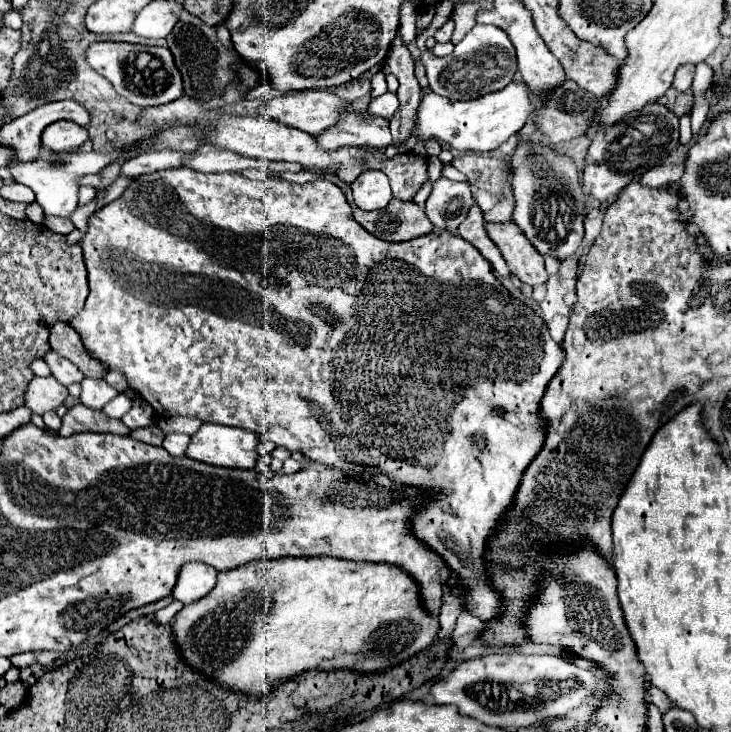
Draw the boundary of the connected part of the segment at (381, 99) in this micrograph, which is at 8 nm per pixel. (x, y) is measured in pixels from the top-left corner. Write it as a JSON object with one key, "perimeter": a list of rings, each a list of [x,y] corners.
{"perimeter":[[[384,94],[384,96],[378,96],[378,98],[372,98],[370,102],[370,112],[376,114],[376,116],[382,116],[390,121],[390,116],[398,110],[399,102],[396,98],[396,94]]]}

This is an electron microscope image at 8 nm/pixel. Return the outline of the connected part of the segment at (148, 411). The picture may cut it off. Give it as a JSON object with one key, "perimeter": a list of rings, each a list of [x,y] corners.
{"perimeter":[[[136,398],[136,400],[132,400],[130,412],[128,412],[122,420],[126,422],[126,426],[128,426],[130,430],[134,430],[134,428],[144,428],[144,426],[154,424],[154,410],[152,410],[150,404],[146,404],[142,398]]]}

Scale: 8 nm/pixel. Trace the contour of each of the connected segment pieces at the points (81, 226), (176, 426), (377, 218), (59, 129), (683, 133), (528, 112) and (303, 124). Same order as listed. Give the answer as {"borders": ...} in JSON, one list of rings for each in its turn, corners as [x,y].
{"borders":[[[[98,198],[90,200],[90,202],[88,202],[88,204],[84,204],[84,206],[78,206],[78,208],[74,210],[74,216],[70,218],[70,220],[72,220],[72,224],[74,224],[78,230],[86,232],[88,218],[90,218],[90,214],[94,214],[98,208],[100,208],[100,206],[98,206]]],[[[180,416],[180,418],[166,418],[166,420],[158,422],[158,426],[164,430],[164,434],[184,432],[184,434],[192,436],[192,434],[198,432],[198,428],[202,426],[202,420],[192,418],[192,416]]],[[[392,200],[386,208],[374,212],[354,208],[354,220],[376,238],[388,242],[412,240],[434,230],[434,224],[426,220],[422,208],[418,208],[414,202],[402,200]]],[[[58,120],[42,132],[42,144],[50,150],[78,150],[88,140],[88,130],[74,122]]],[[[684,115],[679,119],[680,144],[686,145],[692,138],[690,115]]],[[[510,82],[502,90],[490,92],[482,98],[468,100],[468,102],[450,102],[444,96],[438,96],[434,92],[424,94],[424,100],[418,108],[416,128],[414,128],[414,134],[420,140],[420,146],[416,146],[412,150],[412,154],[426,156],[424,142],[430,138],[436,138],[438,142],[444,142],[450,148],[456,148],[460,152],[496,150],[510,136],[514,136],[522,130],[522,126],[528,122],[528,118],[534,116],[534,110],[536,110],[534,100],[528,94],[528,88],[524,82]]],[[[302,90],[268,100],[258,114],[264,120],[278,120],[280,124],[316,136],[338,120],[338,110],[342,106],[348,108],[350,102],[326,90]]]]}

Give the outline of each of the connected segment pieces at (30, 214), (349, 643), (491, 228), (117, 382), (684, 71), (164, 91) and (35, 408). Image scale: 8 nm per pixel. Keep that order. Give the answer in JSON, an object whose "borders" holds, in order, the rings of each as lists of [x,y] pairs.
{"borders":[[[[36,201],[28,205],[26,214],[28,219],[35,224],[42,224],[45,218],[43,209]]],[[[304,556],[304,558],[278,558],[278,560],[254,560],[254,564],[244,564],[242,568],[234,568],[230,572],[218,572],[218,584],[202,598],[192,602],[190,606],[184,606],[174,622],[172,622],[172,630],[176,636],[176,644],[180,646],[180,654],[182,658],[198,672],[206,674],[208,678],[220,682],[222,686],[228,686],[232,690],[238,690],[242,694],[248,694],[252,698],[260,698],[264,696],[264,692],[274,690],[280,682],[290,680],[292,676],[296,676],[298,672],[304,670],[356,670],[356,672],[378,672],[378,670],[386,670],[392,668],[404,660],[408,660],[410,656],[422,652],[424,648],[432,646],[436,642],[438,630],[440,630],[440,622],[438,616],[434,616],[430,610],[426,610],[426,606],[422,604],[422,596],[418,592],[418,584],[416,580],[402,568],[392,566],[392,564],[358,564],[358,562],[346,562],[346,560],[336,560],[330,556]]],[[[484,222],[484,228],[488,238],[498,246],[504,260],[508,262],[510,272],[518,276],[520,282],[538,286],[548,280],[544,256],[530,244],[530,240],[522,234],[522,230],[514,222],[504,224]]],[[[110,370],[106,376],[104,376],[104,380],[112,386],[112,388],[116,388],[118,392],[124,392],[124,390],[128,390],[128,384],[126,384],[126,378],[122,376],[122,372],[116,372],[116,370]]],[[[682,64],[674,74],[674,82],[672,82],[672,86],[676,88],[676,90],[688,90],[690,86],[692,86],[692,80],[694,80],[694,70],[696,70],[696,66],[694,64]]],[[[92,42],[86,50],[86,62],[98,74],[110,80],[110,84],[120,96],[124,96],[136,106],[160,106],[182,96],[182,76],[168,48],[126,42]]],[[[36,376],[26,392],[26,406],[34,412],[34,414],[44,414],[50,410],[56,410],[60,404],[64,404],[68,396],[68,390],[56,382],[54,376],[48,378],[40,378]]]]}

